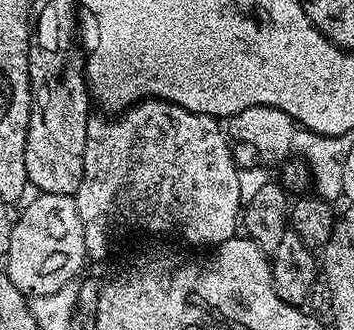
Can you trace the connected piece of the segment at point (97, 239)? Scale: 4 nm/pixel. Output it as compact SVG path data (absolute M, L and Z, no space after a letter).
M147 99L139 101L137 105L131 105L129 109L117 115L91 116L84 143L84 175L80 179L77 193L73 196L80 215L80 223L84 227L84 247L87 258L94 259L94 257L104 256L110 249L110 240L120 236L121 233L171 233L172 236L179 237L180 240L187 241L190 245L206 245L205 247L219 245L222 241L227 241L228 238L235 236L240 225L240 210L244 204L240 199L237 179L239 170L234 165L230 147L231 142L219 118L209 117L203 113L193 113L171 101Z

